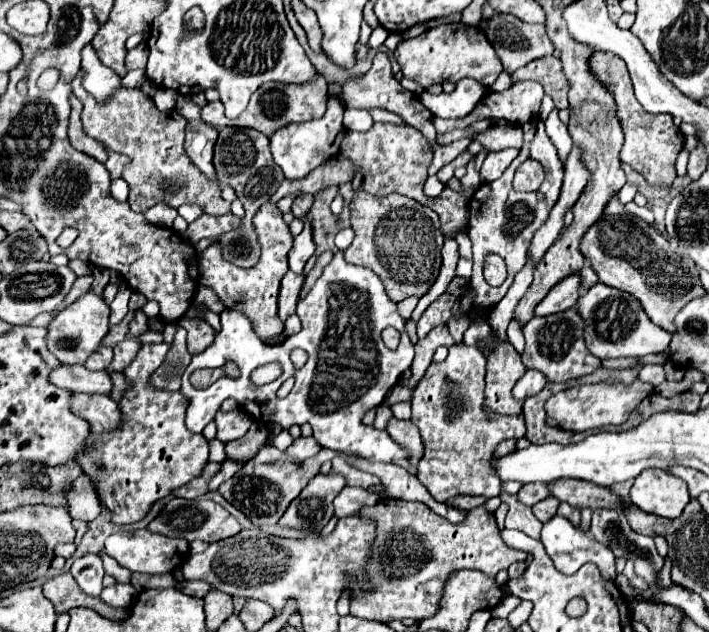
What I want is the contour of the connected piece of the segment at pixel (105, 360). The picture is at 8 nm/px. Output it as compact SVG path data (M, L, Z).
M103 345L103 347L99 347L97 353L93 353L93 355L87 359L85 367L91 369L91 371L101 371L101 369L107 369L107 367L109 367L111 359L113 359L113 349Z

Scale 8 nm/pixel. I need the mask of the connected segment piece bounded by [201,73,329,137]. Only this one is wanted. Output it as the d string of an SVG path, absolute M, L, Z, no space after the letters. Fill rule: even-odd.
M317 73L311 81L307 83L265 83L261 85L247 109L237 117L237 119L227 119L225 113L223 113L223 103L221 101L213 101L213 103L207 103L203 109L201 109L201 117L215 125L217 129L225 127L225 125L235 125L235 127L251 127L251 129L257 129L261 133L265 133L267 137L271 137L277 129L289 125L289 123L303 123L303 121L311 121L311 119L319 119L323 117L325 109L327 109L327 81L321 73Z

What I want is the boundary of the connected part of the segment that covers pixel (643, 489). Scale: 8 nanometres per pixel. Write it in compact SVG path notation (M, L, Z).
M649 469L635 479L629 499L645 513L675 519L691 497L681 479L669 475L665 469Z

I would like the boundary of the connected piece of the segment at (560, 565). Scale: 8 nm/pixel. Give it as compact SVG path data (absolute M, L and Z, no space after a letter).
M551 517L545 525L543 525L543 531L541 531L541 543L545 545L545 551L549 553L549 557L553 559L555 567L565 573L565 575L573 575L581 565L585 563L595 563L601 571L601 575L605 579L615 579L617 573L615 573L615 555L601 543L597 543L593 539L593 535L589 533L581 533L577 527L573 527L565 517Z

